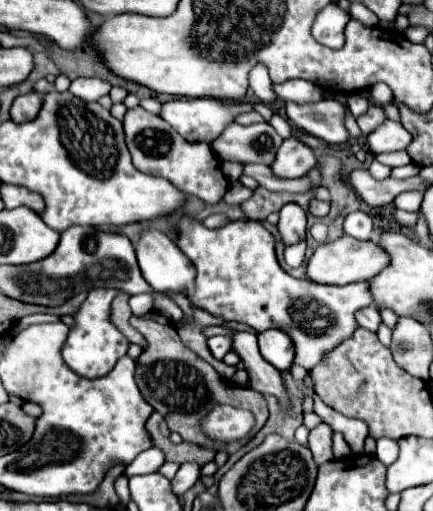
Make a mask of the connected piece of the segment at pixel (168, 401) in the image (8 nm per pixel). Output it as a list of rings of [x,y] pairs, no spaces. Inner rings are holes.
[[[149,312],[143,316],[131,316],[131,324],[145,336],[147,348],[137,358],[137,372],[135,382],[143,394],[143,398],[165,418],[169,430],[177,432],[183,442],[199,444],[201,448],[209,448],[215,452],[223,450],[223,444],[209,440],[199,430],[199,420],[215,406],[215,404],[229,404],[235,408],[245,408],[255,414],[255,426],[251,434],[247,434],[243,440],[229,444],[223,452],[233,454],[237,452],[245,442],[249,442],[265,424],[267,420],[267,402],[263,394],[251,388],[239,388],[225,382],[205,360],[201,360],[197,354],[193,354],[189,348],[183,346],[183,342],[177,336],[175,326],[171,320],[163,318],[159,312]]]

